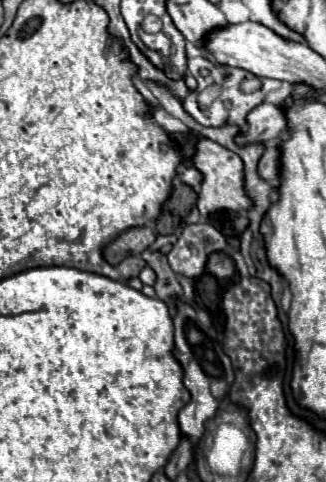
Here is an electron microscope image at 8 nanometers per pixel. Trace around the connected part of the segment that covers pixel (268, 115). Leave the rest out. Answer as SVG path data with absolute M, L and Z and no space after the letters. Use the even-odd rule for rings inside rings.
M261 103L259 107L255 107L245 121L249 127L239 135L235 135L235 143L239 147L251 145L251 143L273 145L271 141L275 141L287 129L283 109L279 105L269 105L269 103Z

